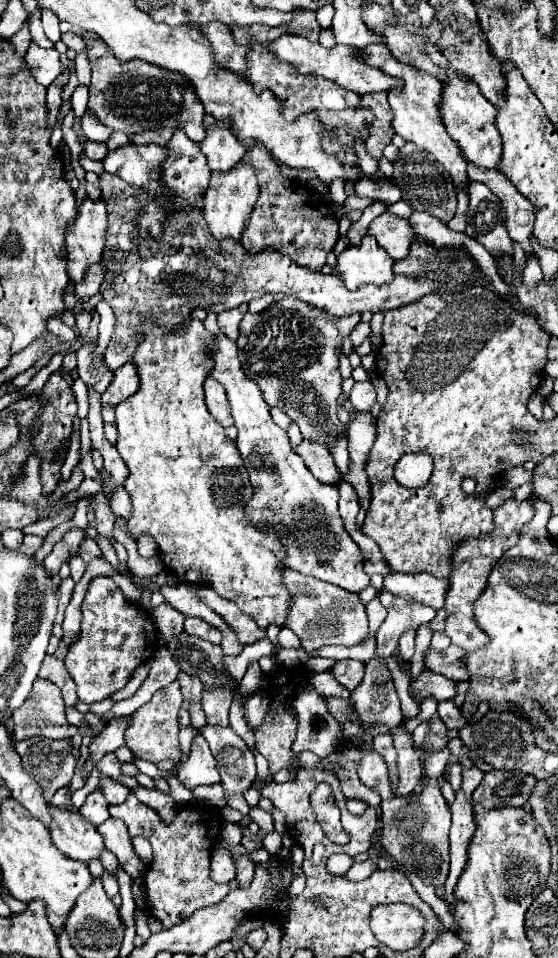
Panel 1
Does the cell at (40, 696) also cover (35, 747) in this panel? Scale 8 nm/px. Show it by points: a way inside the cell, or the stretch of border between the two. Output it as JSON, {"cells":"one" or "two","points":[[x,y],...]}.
{"cells":"two","points":[[12,738],[18,739],[19,741],[36,736],[56,740],[64,738],[69,739]]}

